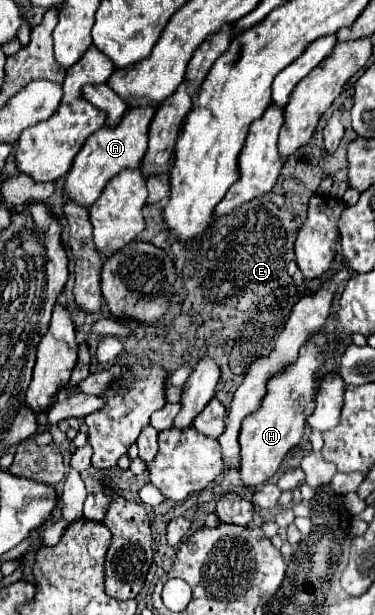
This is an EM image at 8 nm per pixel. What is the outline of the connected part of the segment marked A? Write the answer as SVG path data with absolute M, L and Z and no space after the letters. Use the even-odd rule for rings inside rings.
M139 107L129 109L119 125L115 127L101 127L95 135L89 135L81 151L77 153L73 167L67 175L65 181L65 195L77 201L79 205L83 203L85 207L93 205L97 197L101 195L103 187L111 177L115 177L123 169L137 169L141 165L141 159L147 151L147 133L149 133L149 123L153 119L155 111L139 111Z

